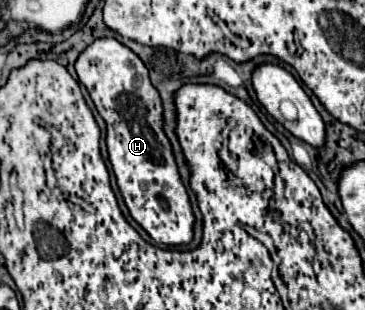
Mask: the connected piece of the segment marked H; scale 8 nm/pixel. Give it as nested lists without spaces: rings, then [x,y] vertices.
[[[114,37],[96,39],[76,61],[76,73],[86,85],[98,113],[108,125],[110,163],[134,221],[162,245],[188,245],[194,239],[194,211],[180,179],[170,139],[164,133],[160,93],[148,79],[142,59]]]

